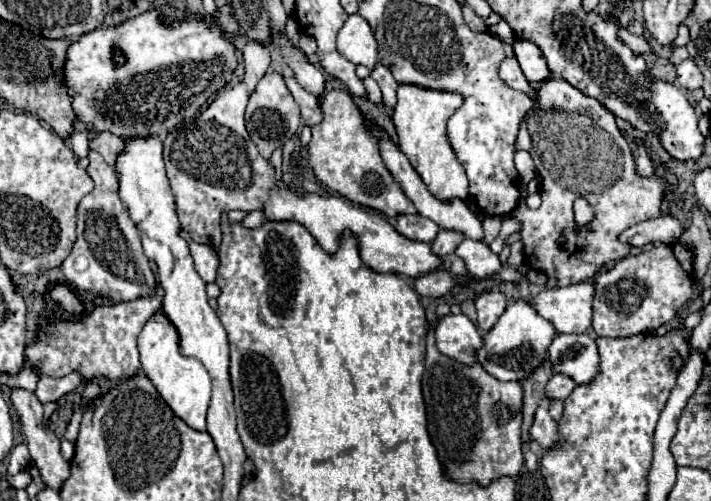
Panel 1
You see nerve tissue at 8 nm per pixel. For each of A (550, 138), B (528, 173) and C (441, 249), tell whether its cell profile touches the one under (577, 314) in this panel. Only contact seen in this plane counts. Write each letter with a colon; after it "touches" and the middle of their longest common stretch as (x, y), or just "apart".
A: touches (574, 283)
B: apart
C: apart

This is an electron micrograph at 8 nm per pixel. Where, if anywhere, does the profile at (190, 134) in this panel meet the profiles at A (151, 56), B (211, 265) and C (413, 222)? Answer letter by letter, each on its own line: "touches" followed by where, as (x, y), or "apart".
A: touches (183, 122)
B: touches (196, 241)
C: touches (408, 237)

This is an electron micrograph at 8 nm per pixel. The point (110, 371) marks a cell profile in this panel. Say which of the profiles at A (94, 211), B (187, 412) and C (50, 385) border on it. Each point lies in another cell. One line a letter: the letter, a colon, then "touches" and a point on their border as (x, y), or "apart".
A: touches (138, 298)
B: touches (138, 336)
C: touches (62, 376)

